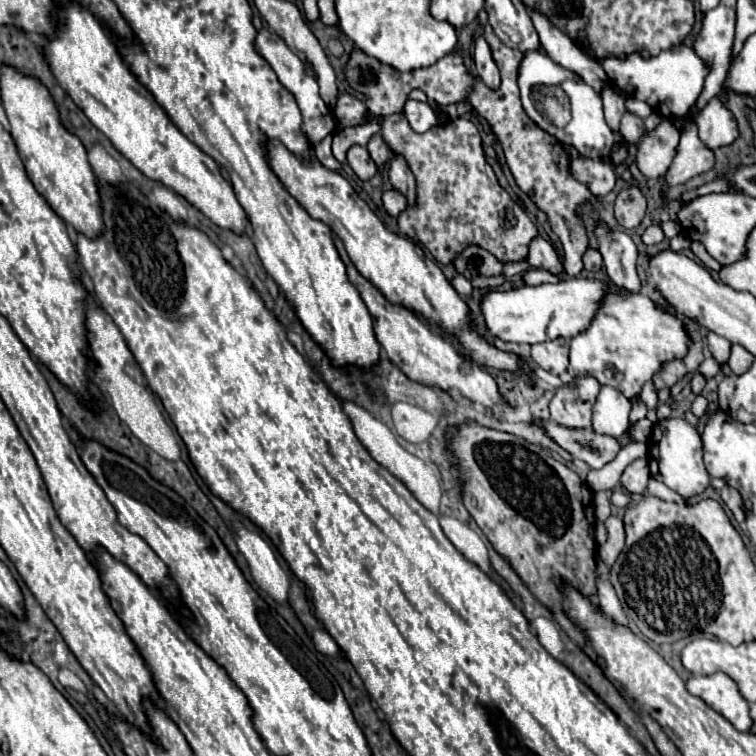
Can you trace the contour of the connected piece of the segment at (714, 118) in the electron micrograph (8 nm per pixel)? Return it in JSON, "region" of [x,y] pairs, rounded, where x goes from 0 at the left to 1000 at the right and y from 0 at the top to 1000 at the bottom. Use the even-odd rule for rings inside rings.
{"region":[[[958,124],[944,127],[937,140],[918,156],[918,161],[923,167],[926,185],[942,198],[968,190],[976,180],[974,159],[960,140]]]}

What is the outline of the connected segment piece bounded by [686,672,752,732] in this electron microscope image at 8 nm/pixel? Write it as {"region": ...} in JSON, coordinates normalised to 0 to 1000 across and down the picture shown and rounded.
{"region":[[[958,889],[939,894],[913,894],[907,910],[913,918],[929,923],[939,937],[955,944],[974,966],[992,966],[995,950],[989,944],[989,929],[981,923],[974,902]]]}

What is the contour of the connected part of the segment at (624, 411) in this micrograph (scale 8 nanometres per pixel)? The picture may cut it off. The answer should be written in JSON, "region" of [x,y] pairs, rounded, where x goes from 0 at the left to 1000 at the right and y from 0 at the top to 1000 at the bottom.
{"region":[[[796,511],[783,542],[786,571],[812,577],[812,579],[825,574],[833,563],[831,561],[833,540],[836,540],[836,532],[825,526],[815,513]]]}

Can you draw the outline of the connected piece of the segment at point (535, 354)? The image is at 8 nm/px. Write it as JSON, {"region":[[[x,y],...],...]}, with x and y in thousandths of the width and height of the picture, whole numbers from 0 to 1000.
{"region":[[[746,447],[717,452],[717,455],[706,455],[704,458],[704,476],[714,487],[725,489],[728,495],[741,497],[751,487],[751,463],[754,463],[754,455]]]}

